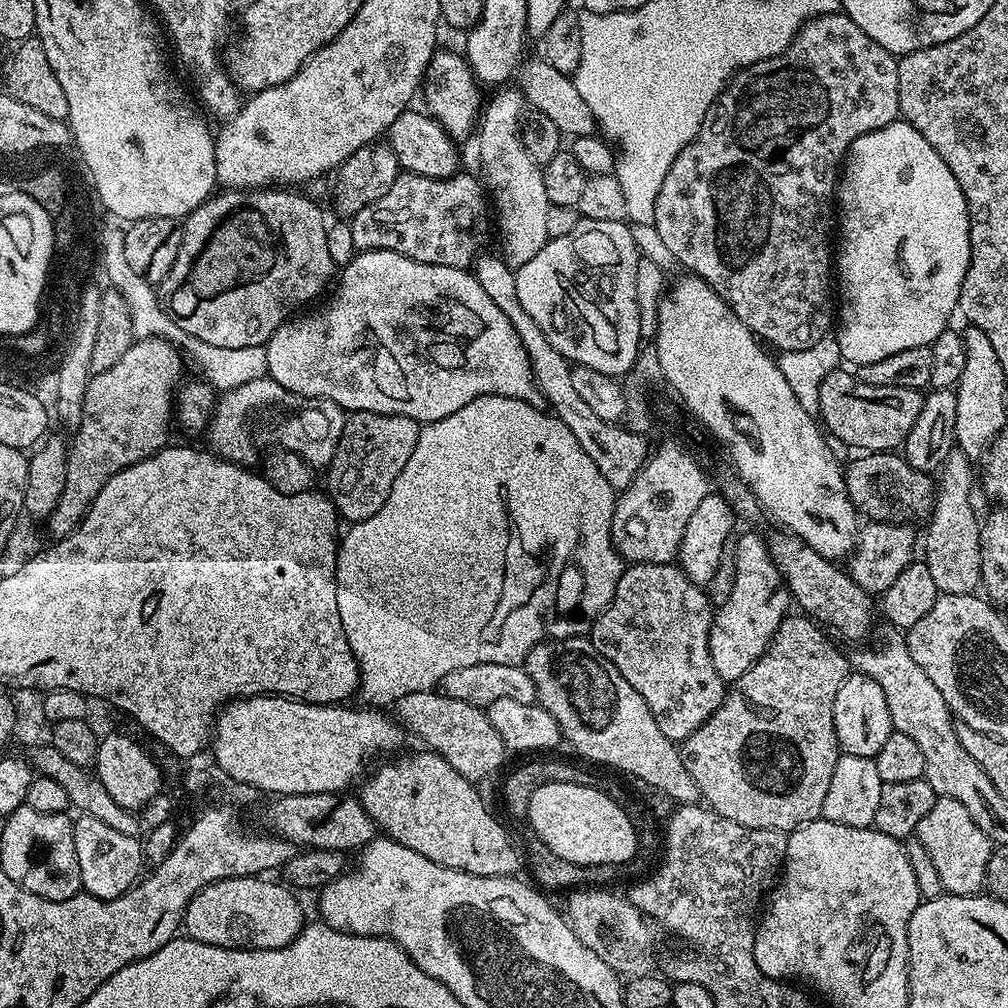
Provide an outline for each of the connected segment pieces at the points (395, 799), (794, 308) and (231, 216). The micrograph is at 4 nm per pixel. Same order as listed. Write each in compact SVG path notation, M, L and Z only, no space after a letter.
M419 751L412 752L409 756L397 755L395 758L385 759L385 764L361 786L360 792L358 791L360 805L366 810L366 814L370 814L377 829L387 839L422 854L422 858L438 862L438 866L457 868L463 872L483 876L513 875L519 864L521 867L521 857L520 860L516 857L516 848L512 845L507 830L492 817L491 810L476 793L477 785L462 778L462 774L458 774L458 770L454 770L454 766L450 766L450 762L443 760L437 752Z
M843 11L831 12L825 16L816 16L807 20L800 33L790 42L782 54L766 58L748 68L742 68L728 85L720 91L716 101L710 106L706 118L700 127L700 135L694 137L674 158L658 198L654 202L654 225L664 245L670 250L675 263L684 267L691 275L702 278L713 288L746 322L746 326L756 335L756 339L765 345L778 348L781 353L810 350L810 346L820 342L834 328L834 197L838 192L838 173L841 171L848 147L858 137L867 132L878 130L900 116L898 102L898 66L897 57L886 51L862 26L858 26Z
M220 190L208 197L193 212L183 217L184 233L182 246L178 246L178 258L174 258L174 266L170 266L170 274L158 285L158 300L170 313L176 325L184 331L185 336L193 336L195 340L206 342L210 346L237 348L238 346L264 346L269 338L293 314L299 313L328 283L334 280L338 266L330 258L330 249L326 247L328 224L324 220L324 212L308 196L299 196L296 190Z

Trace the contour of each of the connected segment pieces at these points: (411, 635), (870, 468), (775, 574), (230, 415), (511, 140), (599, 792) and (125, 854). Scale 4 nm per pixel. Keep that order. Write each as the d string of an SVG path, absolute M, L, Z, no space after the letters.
M483 396L482 398L474 398L474 402L462 406L462 410L454 410L454 414L450 414L446 418L436 420L433 424L424 424L418 434L418 446L414 446L414 454L410 454L410 462L406 462L406 466L402 466L402 474L398 474L398 478L394 478L394 486L390 490L390 498L386 498L386 502L382 502L382 510L378 510L378 514L374 514L370 518L355 521L349 527L352 529L345 536L343 533L336 549L338 618L342 618L342 630L346 630L346 642L350 642L350 650L360 667L358 696L359 699L364 699L361 701L365 705L384 706L380 704L388 704L388 706L392 706L406 694L431 692L446 678L446 674L449 674L452 670L461 669L462 666L473 666L486 662L523 665L525 658L530 654L530 650L534 650L534 646L547 636L554 640L561 640L564 636L585 635L589 631L592 621L599 616L602 610L606 610L610 598L614 598L614 590L618 586L618 578L624 573L626 567L625 561L620 559L620 555L612 544L612 515L616 509L617 493L610 486L610 482L606 482L606 478L602 478L602 473L598 471L598 466L594 466L593 460L587 456L586 450L582 450L582 446L578 446L578 442L574 439L574 434L570 434L568 427L551 411L545 410L543 412L542 409L543 407L527 404L525 400L519 400L518 398Z
M864 452L857 460L854 458L847 461L844 468L844 482L846 494L850 502L856 507L857 513L864 512L873 521L887 520L889 522L908 522L912 520L927 521L932 515L932 508L935 506L937 481L929 473L922 470L914 470L904 461L903 455L896 452Z
M756 532L738 536L734 540L736 553L730 556L730 562L736 568L734 590L730 590L730 598L715 609L710 630L710 658L714 662L714 670L718 670L726 682L742 678L742 674L758 662L778 626L790 612L788 589L784 587L784 580L768 553L766 540Z
M266 375L254 378L254 382L246 382L246 386L227 389L217 399L206 439L212 443L210 448L215 455L232 464L255 465L252 463L259 458L260 452L276 449L296 452L313 469L320 470L332 463L345 419L345 409L332 400L299 396L291 388L278 386L278 382Z
M503 87L500 93L492 101L483 105L478 117L478 136L480 132L480 172L482 183L490 193L490 204L494 209L494 224L500 227L500 248L502 258L514 270L520 268L549 239L546 232L546 219L551 206L546 198L546 186L541 165L534 163L528 153L525 133L520 133L520 127L524 124L524 108L526 109L526 97L519 87Z
M562 778L549 779L530 794L526 823L536 831L543 847L566 862L626 864L637 855L636 825L618 801L605 789L591 784L567 784Z
M81 815L75 817L72 829L74 850L78 850L80 886L87 895L113 900L127 892L141 879L140 867L145 867L146 857L141 841L137 837L121 834L119 830L106 826L106 822L98 818Z

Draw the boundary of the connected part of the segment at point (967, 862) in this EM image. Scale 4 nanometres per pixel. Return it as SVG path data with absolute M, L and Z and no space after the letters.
M937 796L934 806L930 806L930 811L926 813L926 818L918 822L914 834L930 853L938 879L942 881L947 895L975 896L985 887L986 866L990 862L994 845L992 839L980 829L978 822L970 818L962 802Z

